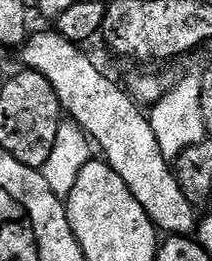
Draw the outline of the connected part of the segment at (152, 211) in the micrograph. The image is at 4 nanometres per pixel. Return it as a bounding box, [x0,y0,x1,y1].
[17,31,196,235]

